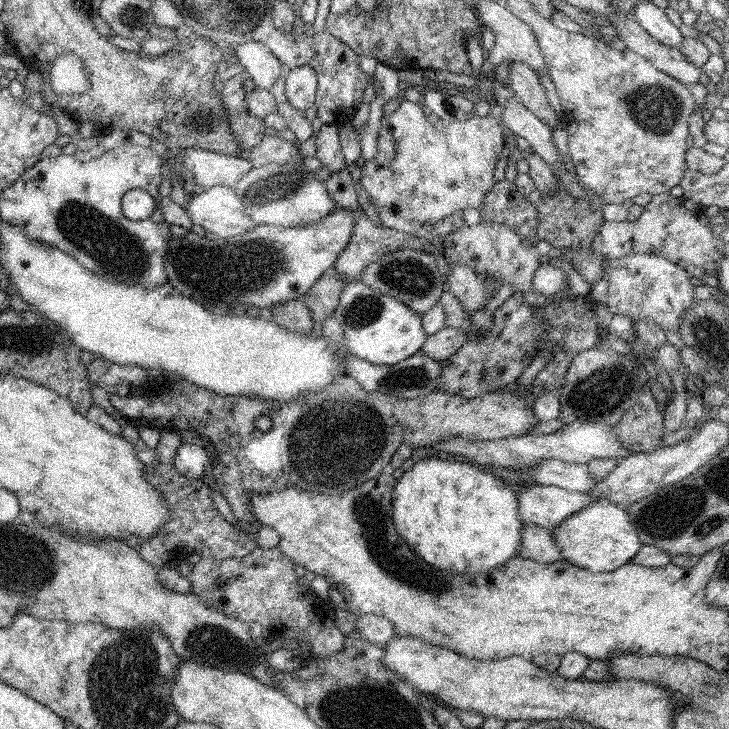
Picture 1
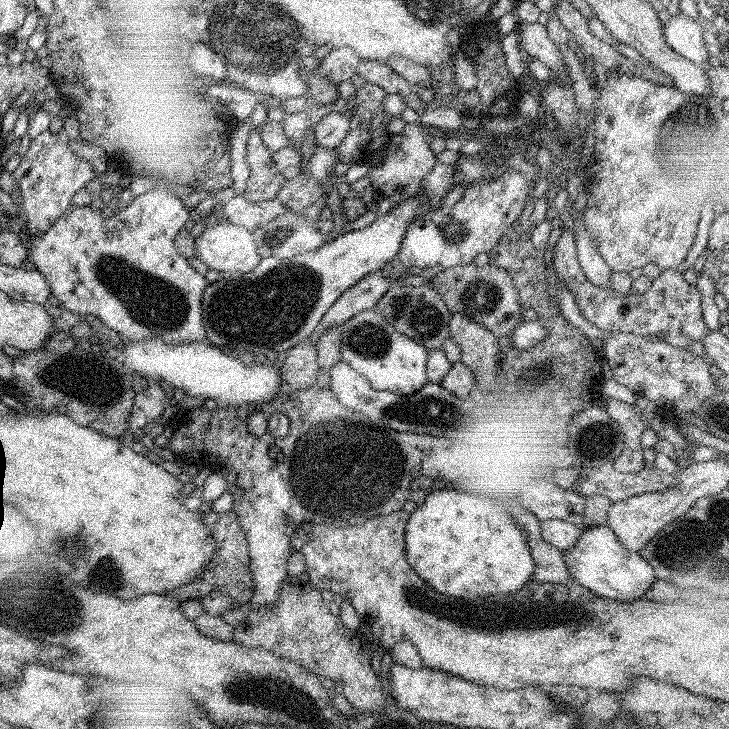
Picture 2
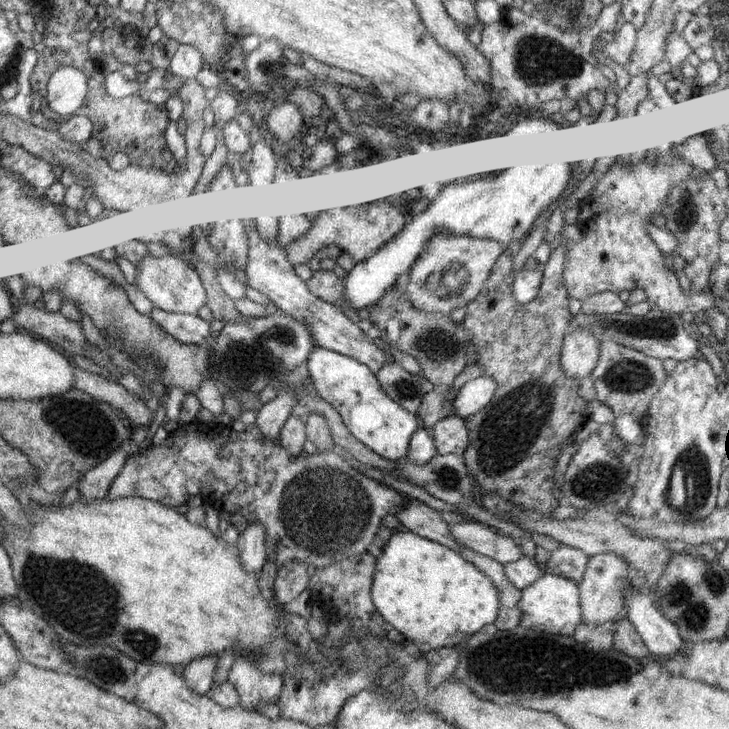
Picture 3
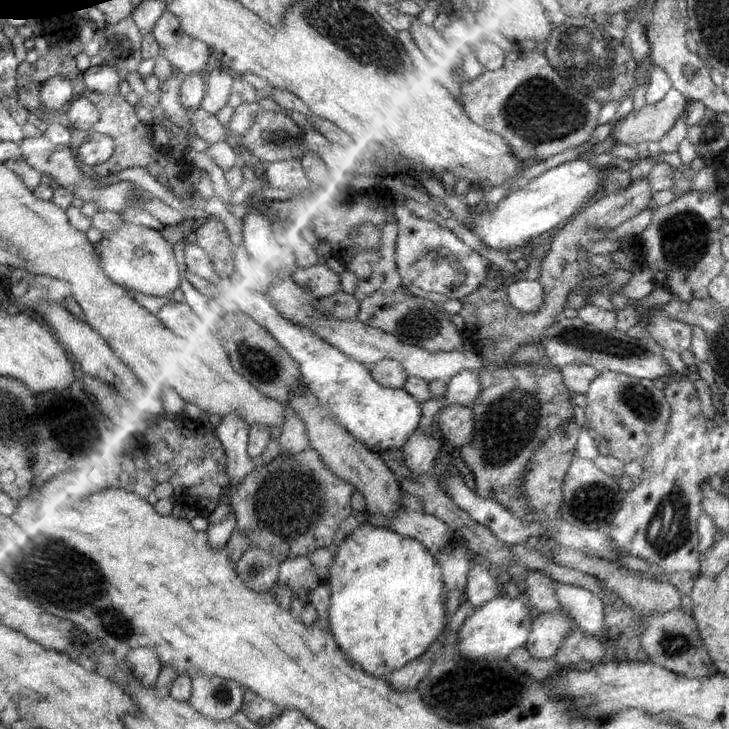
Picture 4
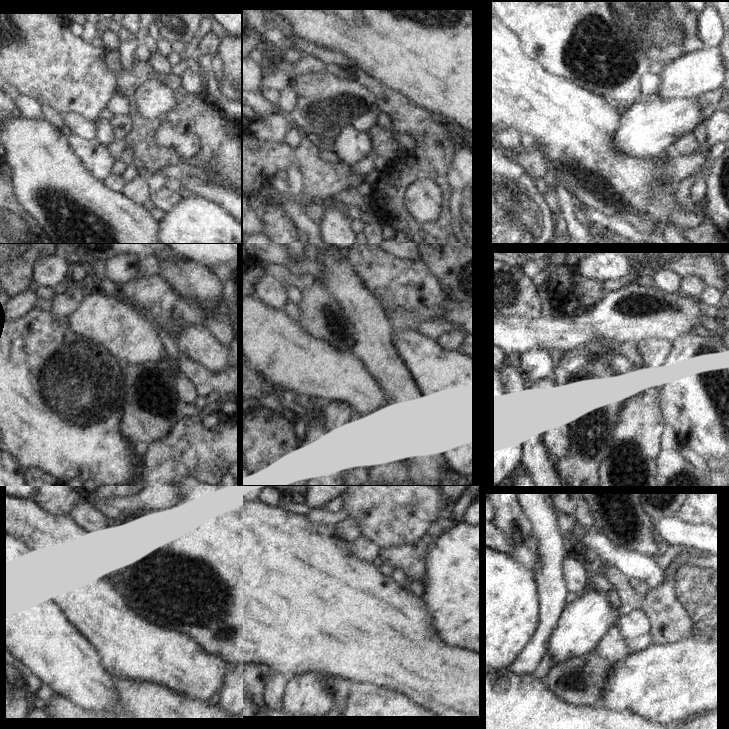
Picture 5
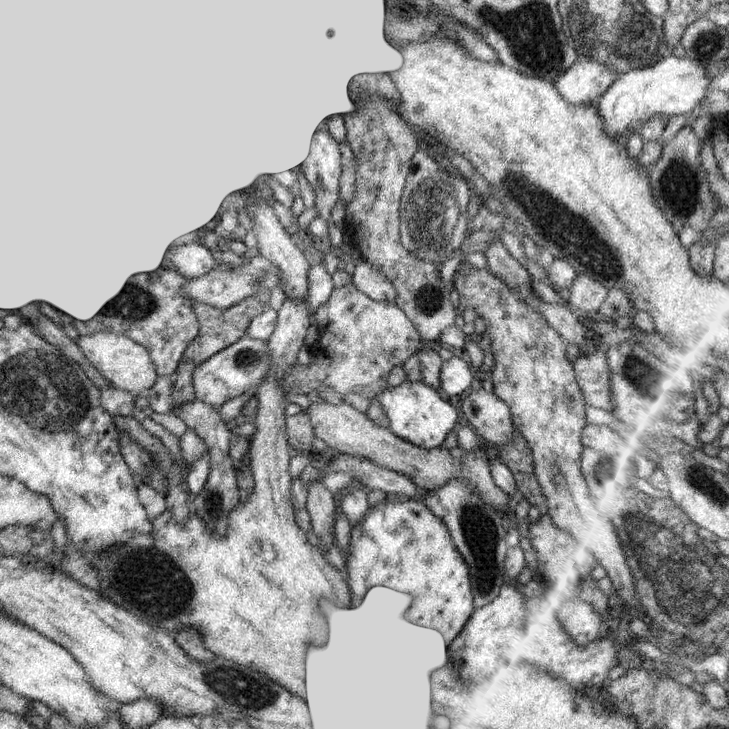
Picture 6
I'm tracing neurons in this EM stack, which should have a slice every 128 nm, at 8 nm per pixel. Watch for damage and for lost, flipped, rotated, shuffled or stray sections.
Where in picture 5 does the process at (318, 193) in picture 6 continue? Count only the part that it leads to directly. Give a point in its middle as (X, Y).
(351, 147)

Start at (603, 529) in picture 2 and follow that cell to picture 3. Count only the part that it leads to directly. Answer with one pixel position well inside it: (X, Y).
(552, 605)

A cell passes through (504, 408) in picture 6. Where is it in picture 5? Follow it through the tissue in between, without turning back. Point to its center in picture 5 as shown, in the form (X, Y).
(556, 434)

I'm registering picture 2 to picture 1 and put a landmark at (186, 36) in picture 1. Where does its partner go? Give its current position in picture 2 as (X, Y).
(220, 78)

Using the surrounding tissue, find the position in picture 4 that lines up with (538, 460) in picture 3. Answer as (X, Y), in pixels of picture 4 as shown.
(539, 460)

